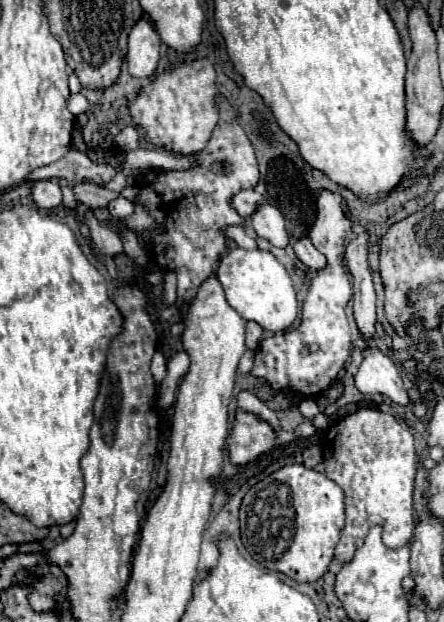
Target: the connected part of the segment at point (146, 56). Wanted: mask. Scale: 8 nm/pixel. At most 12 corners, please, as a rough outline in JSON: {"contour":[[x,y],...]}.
{"contour":[[144,18],[128,34],[128,72],[148,78],[160,36]]}

